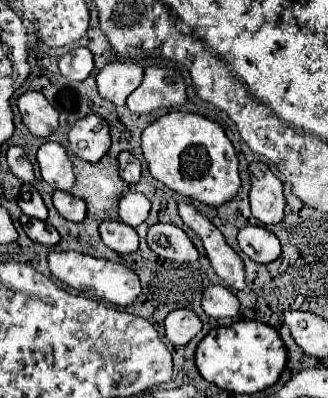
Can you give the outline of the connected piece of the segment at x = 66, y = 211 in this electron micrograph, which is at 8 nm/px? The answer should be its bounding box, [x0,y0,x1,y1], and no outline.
[52,190,86,222]

